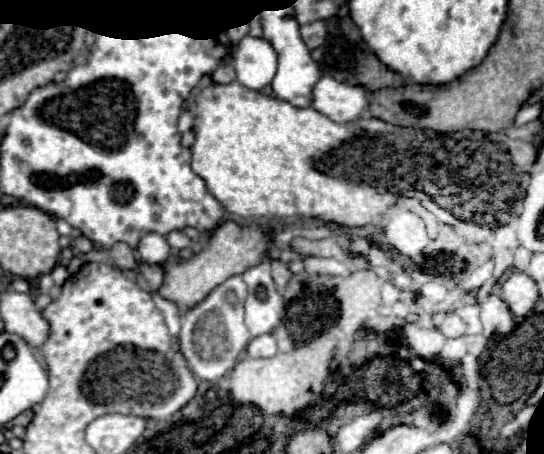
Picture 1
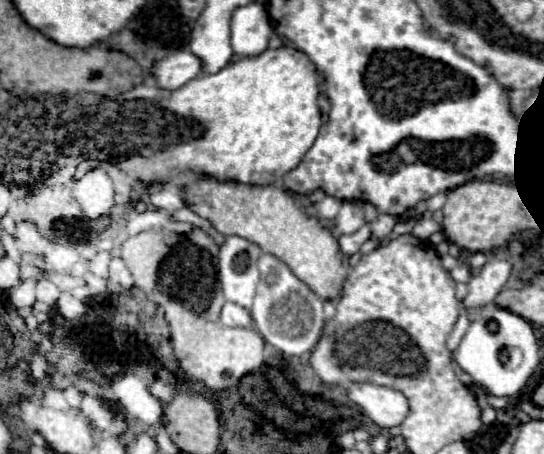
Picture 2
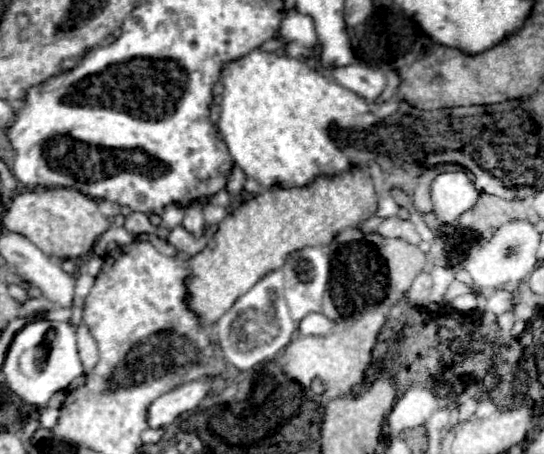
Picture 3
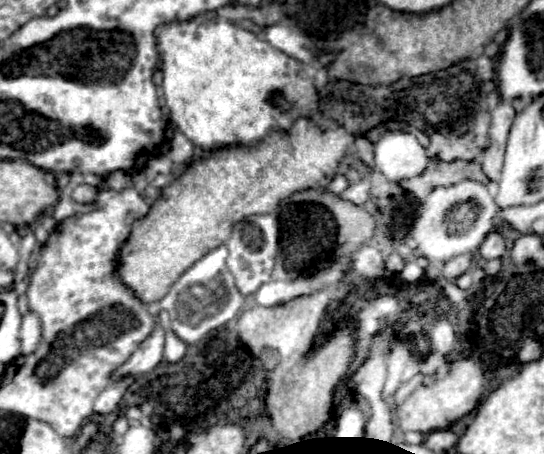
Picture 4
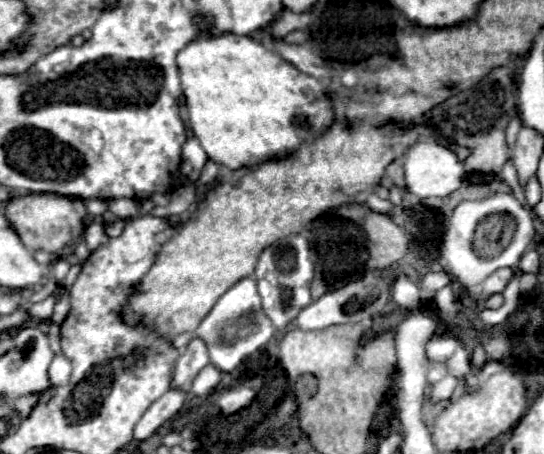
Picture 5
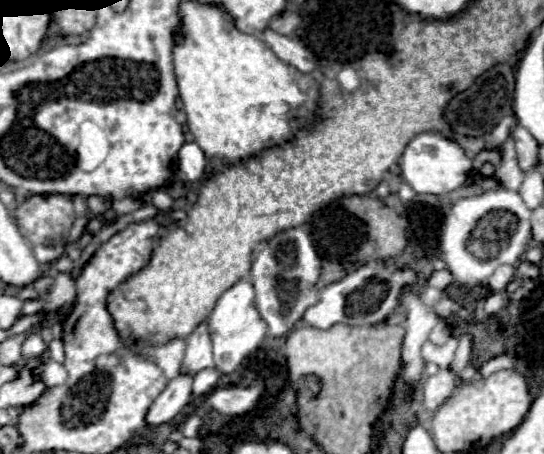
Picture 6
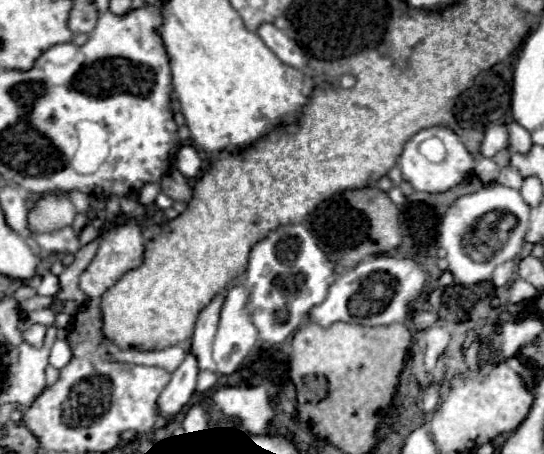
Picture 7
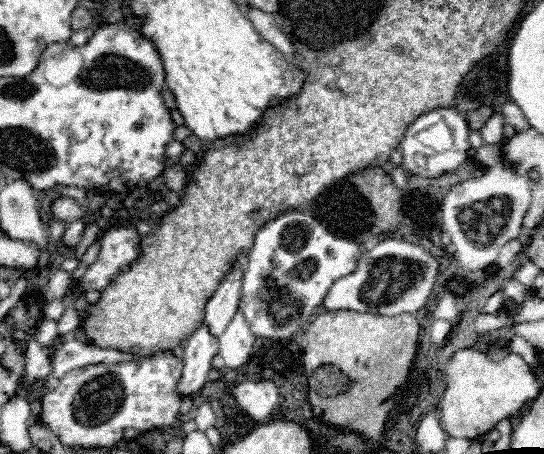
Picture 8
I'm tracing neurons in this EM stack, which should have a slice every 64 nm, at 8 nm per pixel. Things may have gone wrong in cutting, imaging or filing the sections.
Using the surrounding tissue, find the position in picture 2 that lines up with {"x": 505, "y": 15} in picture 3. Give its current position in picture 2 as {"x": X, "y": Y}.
{"x": 43, "y": 2}

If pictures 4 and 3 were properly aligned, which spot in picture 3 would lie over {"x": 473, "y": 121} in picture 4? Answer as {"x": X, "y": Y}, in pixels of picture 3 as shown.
{"x": 525, "y": 151}

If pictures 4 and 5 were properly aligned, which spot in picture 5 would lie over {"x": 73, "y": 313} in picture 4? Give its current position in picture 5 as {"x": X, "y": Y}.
{"x": 107, "y": 343}

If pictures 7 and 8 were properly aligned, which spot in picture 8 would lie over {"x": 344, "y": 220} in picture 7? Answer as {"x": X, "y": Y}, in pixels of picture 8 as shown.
{"x": 347, "y": 210}

